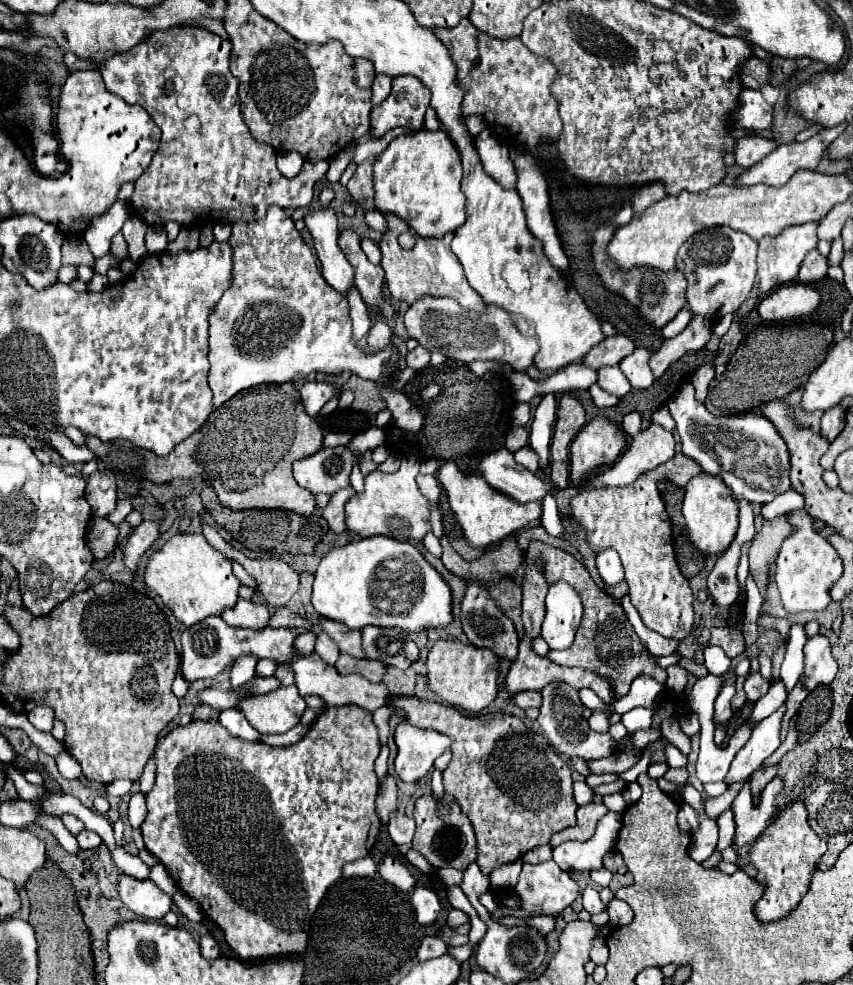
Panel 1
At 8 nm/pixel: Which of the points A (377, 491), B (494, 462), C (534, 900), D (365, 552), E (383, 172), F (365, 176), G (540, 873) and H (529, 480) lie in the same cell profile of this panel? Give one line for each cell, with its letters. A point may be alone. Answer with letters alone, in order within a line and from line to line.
A
B H
C G
D
E
F

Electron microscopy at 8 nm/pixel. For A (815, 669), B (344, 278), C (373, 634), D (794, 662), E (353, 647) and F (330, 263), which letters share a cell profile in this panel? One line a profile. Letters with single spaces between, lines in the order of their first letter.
A
B F
C
D
E

